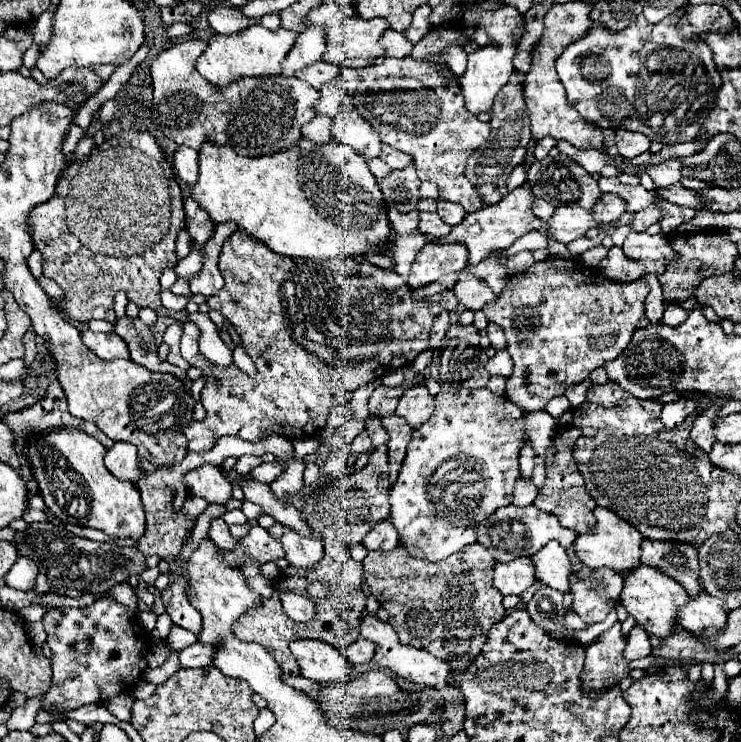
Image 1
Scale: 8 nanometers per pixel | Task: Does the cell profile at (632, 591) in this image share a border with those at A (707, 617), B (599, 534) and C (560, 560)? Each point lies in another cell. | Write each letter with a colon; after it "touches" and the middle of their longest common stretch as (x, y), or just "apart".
A: touches (677, 611)
B: touches (632, 571)
C: apart

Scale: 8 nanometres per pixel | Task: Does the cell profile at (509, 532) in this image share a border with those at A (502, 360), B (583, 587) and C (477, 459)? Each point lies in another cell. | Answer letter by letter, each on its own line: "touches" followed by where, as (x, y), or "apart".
A: apart
B: apart
C: touches (493, 514)

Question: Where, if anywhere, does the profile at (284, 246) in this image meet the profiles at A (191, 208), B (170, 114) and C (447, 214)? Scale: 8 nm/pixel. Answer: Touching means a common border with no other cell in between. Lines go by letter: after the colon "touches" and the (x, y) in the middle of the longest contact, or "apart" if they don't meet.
A: touches (203, 208)
B: touches (247, 156)
C: apart

